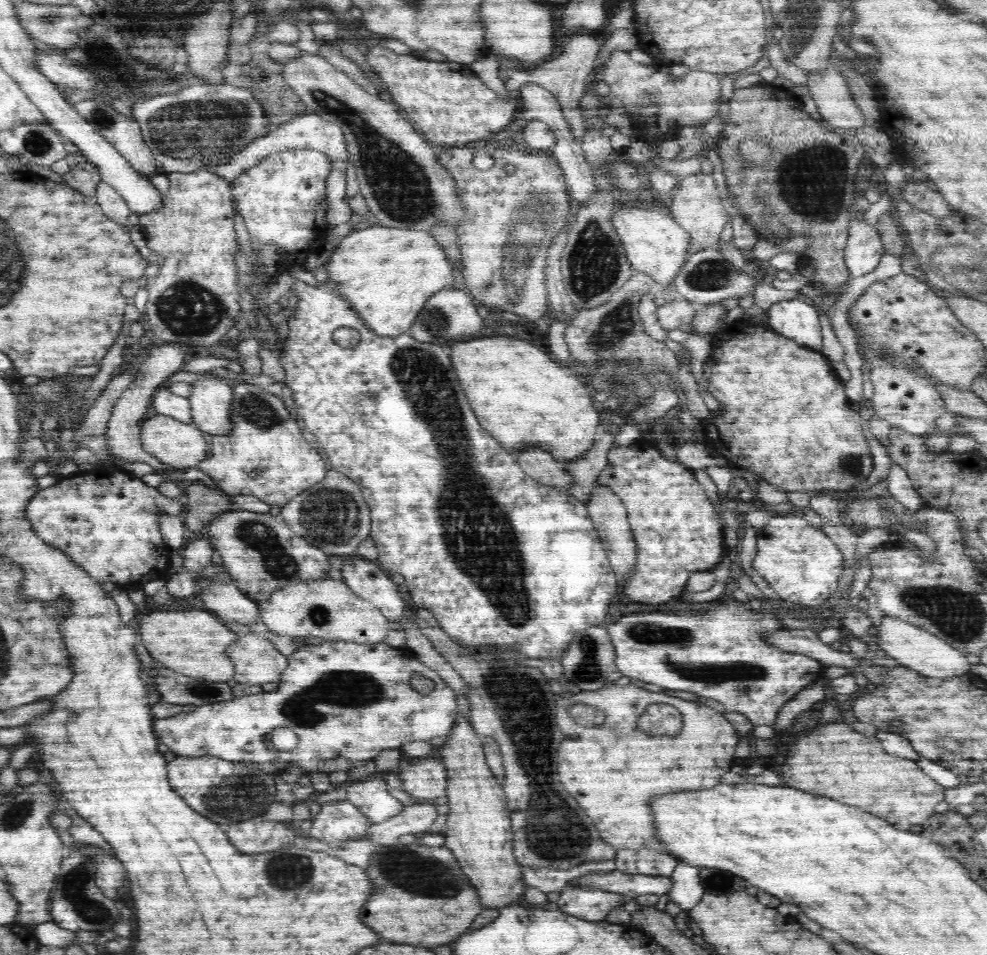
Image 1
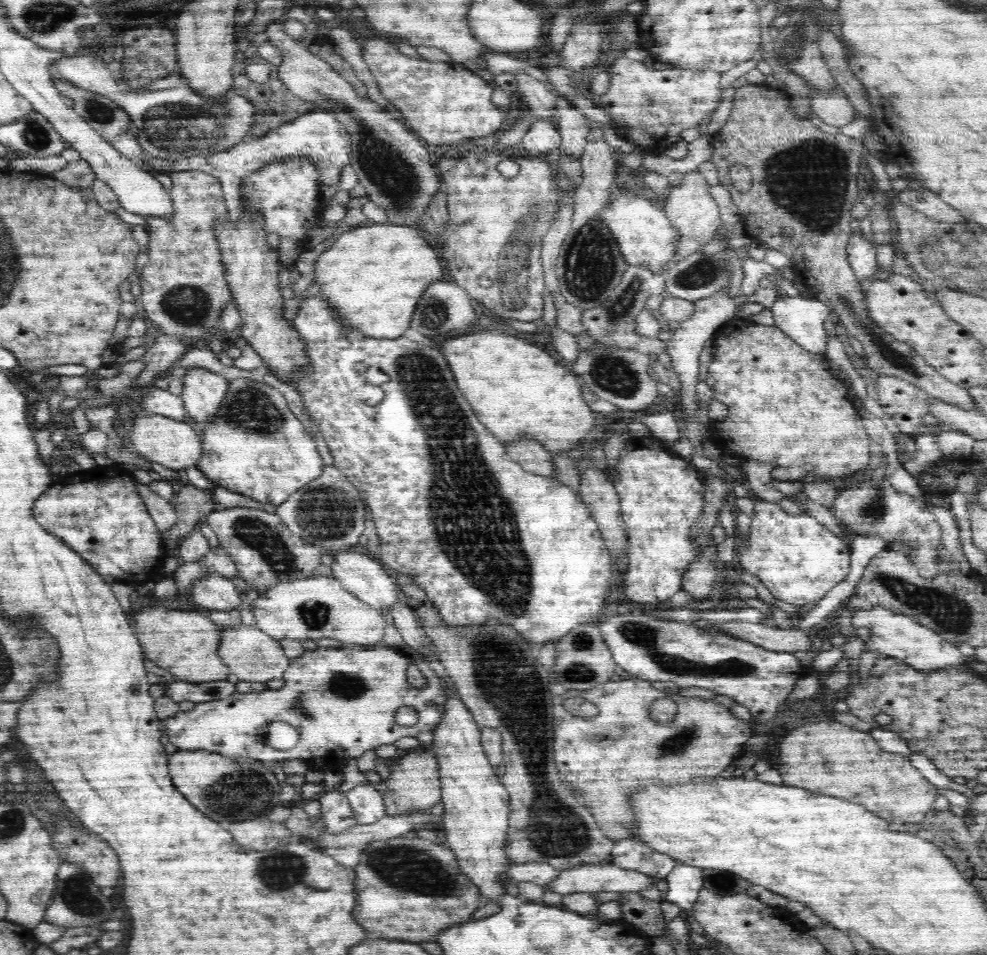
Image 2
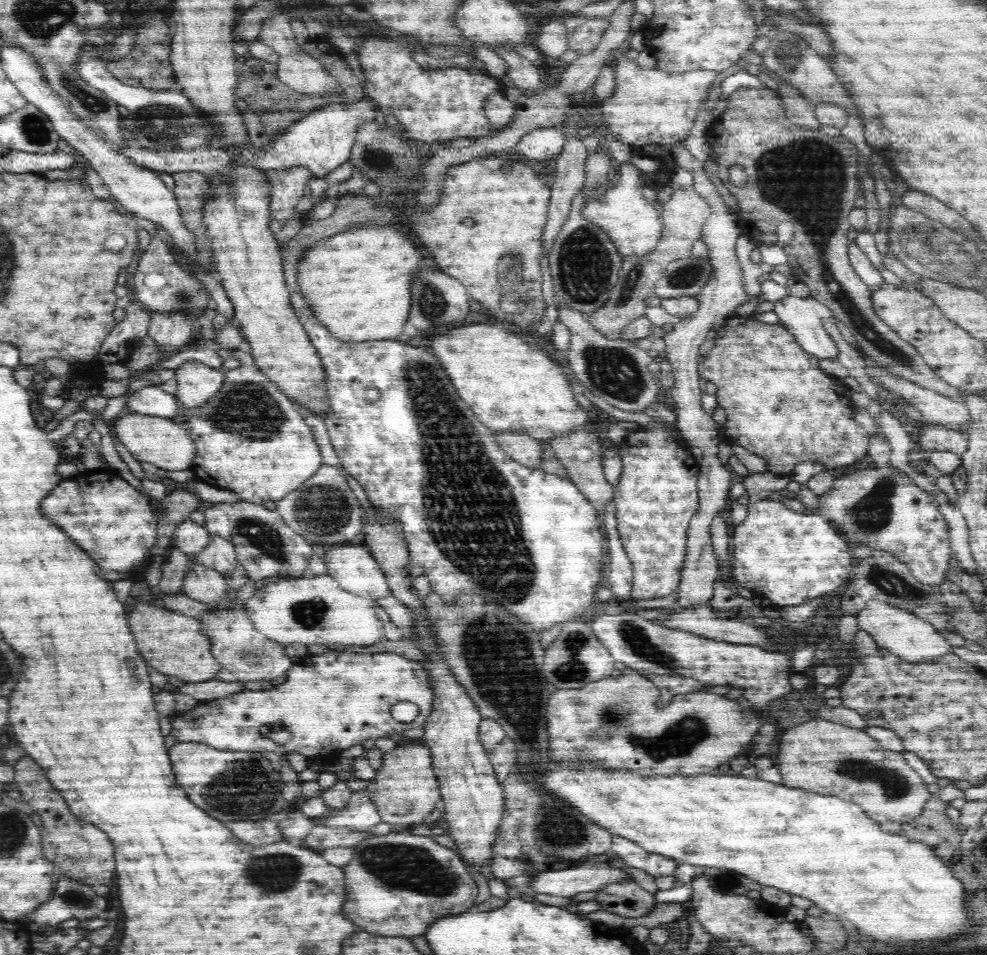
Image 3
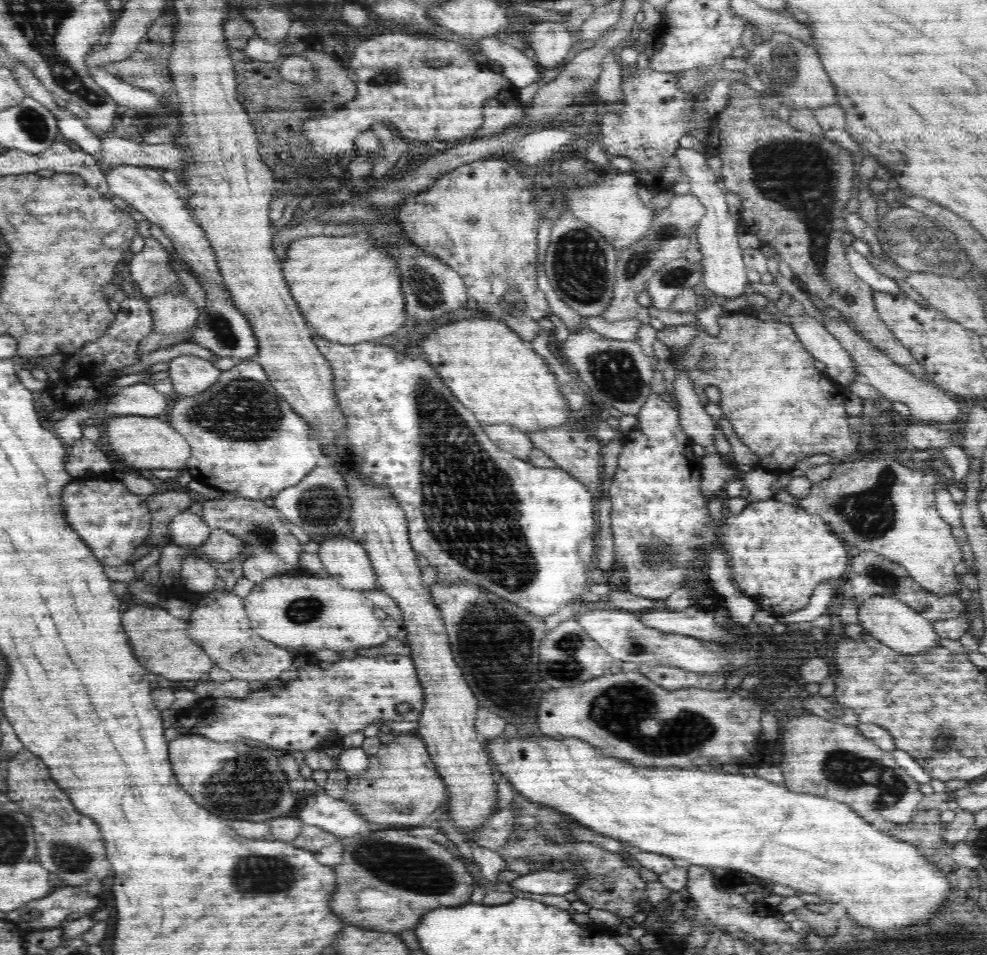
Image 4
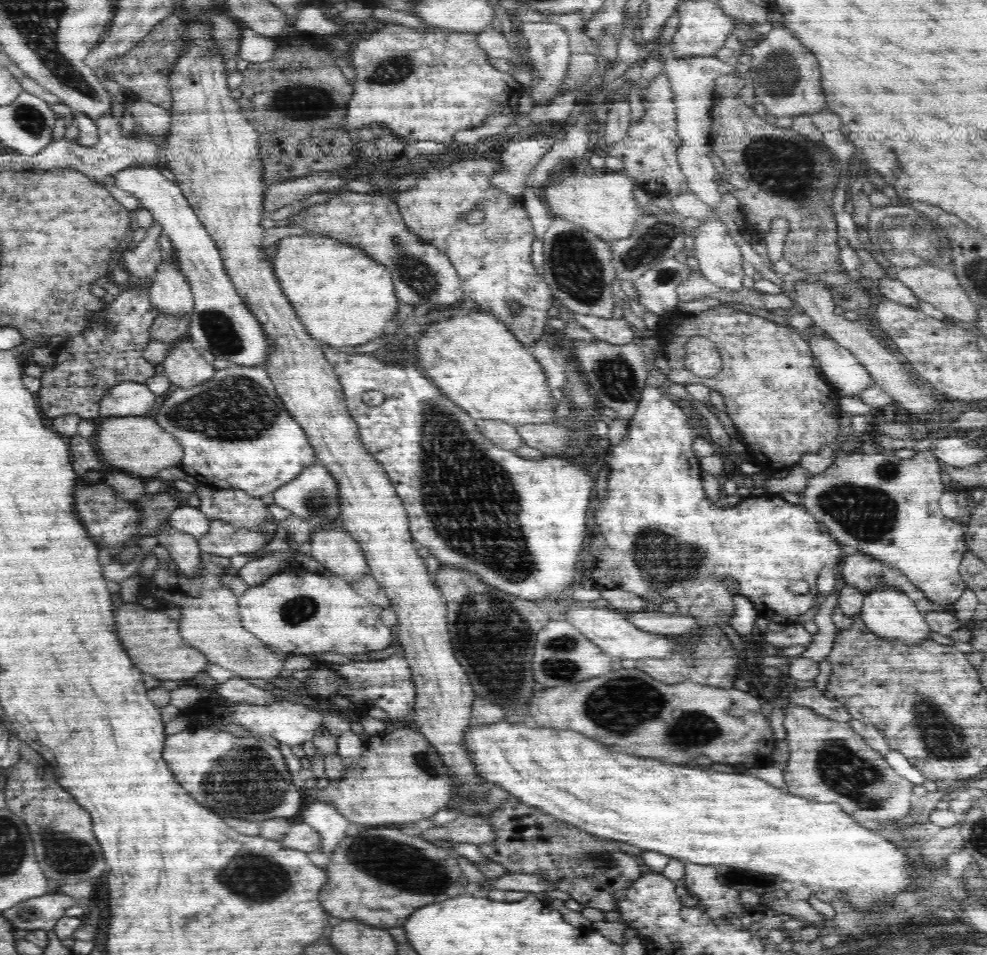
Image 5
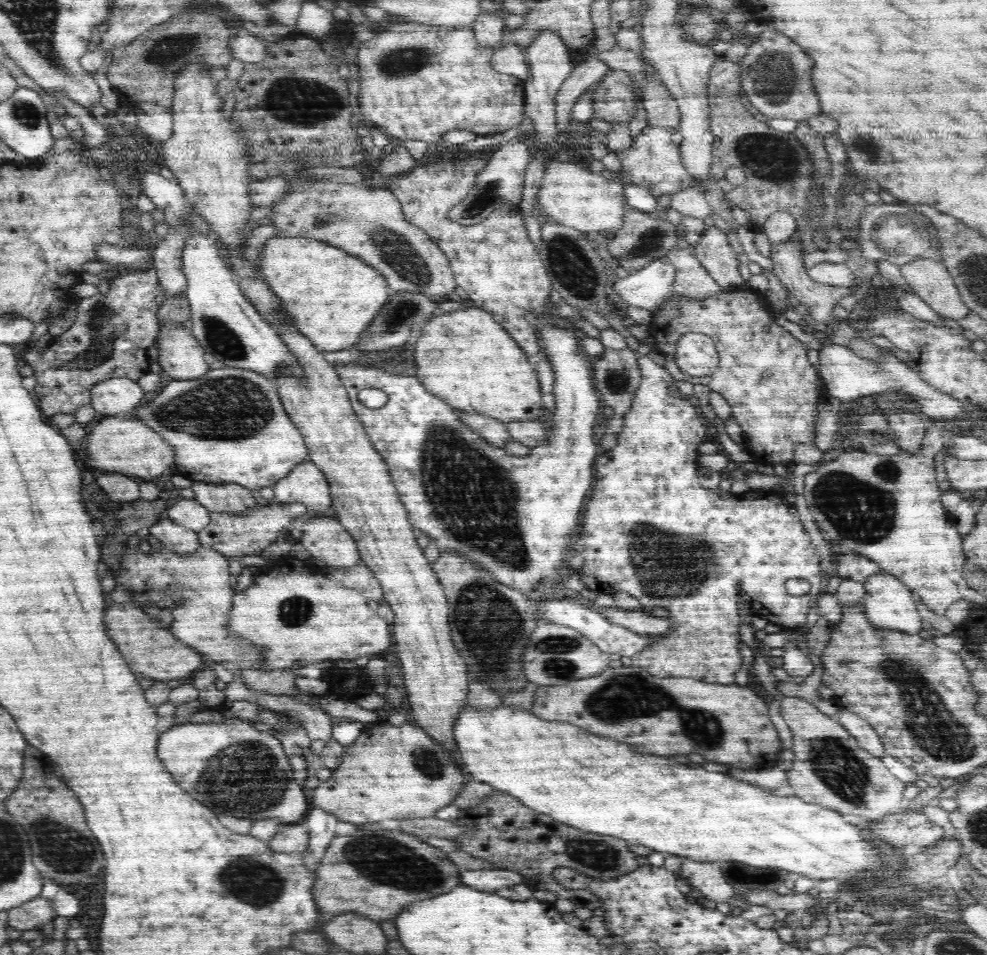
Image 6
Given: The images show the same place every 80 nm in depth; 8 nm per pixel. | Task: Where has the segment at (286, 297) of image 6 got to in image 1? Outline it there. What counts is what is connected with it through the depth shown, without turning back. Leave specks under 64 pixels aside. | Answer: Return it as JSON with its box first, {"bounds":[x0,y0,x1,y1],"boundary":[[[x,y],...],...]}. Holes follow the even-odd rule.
{"bounds":[328,225,454,337],"boundary":[[[361,225],[351,230],[334,250],[328,272],[340,286],[340,297],[352,304],[368,329],[380,336],[398,337],[414,324],[430,294],[454,286],[454,272],[444,248],[422,230]]]}

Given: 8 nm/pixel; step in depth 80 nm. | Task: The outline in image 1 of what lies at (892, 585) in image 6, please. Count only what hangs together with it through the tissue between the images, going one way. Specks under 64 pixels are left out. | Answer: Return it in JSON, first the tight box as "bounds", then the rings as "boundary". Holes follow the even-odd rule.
{"bounds":[877,615,971,678],"boundary":[[[883,615],[879,619],[878,626],[877,644],[884,652],[887,652],[893,663],[907,666],[930,678],[956,678],[956,676],[970,673],[971,664],[964,653],[923,628],[889,615]]]}

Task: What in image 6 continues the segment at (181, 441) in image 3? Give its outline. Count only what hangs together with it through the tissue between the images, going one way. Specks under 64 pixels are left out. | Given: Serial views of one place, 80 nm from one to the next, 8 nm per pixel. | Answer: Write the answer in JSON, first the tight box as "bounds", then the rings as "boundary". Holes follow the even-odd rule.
{"bounds":[86,416,173,480],"boundary":[[[126,416],[99,417],[100,424],[96,421],[92,425],[92,434],[86,440],[88,462],[100,472],[122,472],[127,477],[136,476],[137,480],[156,479],[164,470],[173,468],[173,454],[171,448],[159,438],[154,429],[147,428],[138,420],[131,420]]]}

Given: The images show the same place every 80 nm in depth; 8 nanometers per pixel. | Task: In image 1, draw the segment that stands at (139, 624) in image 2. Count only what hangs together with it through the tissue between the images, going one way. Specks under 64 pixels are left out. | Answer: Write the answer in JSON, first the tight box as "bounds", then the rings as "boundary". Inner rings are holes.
{"bounds":[136,609,238,682],"boundary":[[[207,609],[156,610],[144,615],[138,624],[136,628],[140,628],[142,634],[140,641],[152,658],[160,660],[166,668],[187,677],[212,682],[228,682],[233,678],[234,663],[226,656],[226,648],[234,642],[234,638],[238,638],[238,633],[224,625],[214,612]]]}

